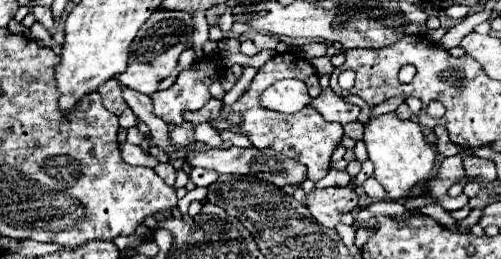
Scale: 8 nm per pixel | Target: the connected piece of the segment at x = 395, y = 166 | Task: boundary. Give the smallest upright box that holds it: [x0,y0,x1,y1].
[363,111,435,201]

